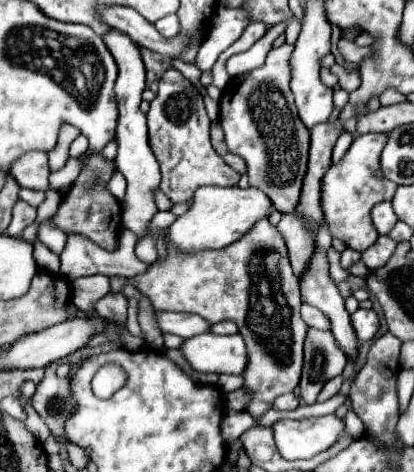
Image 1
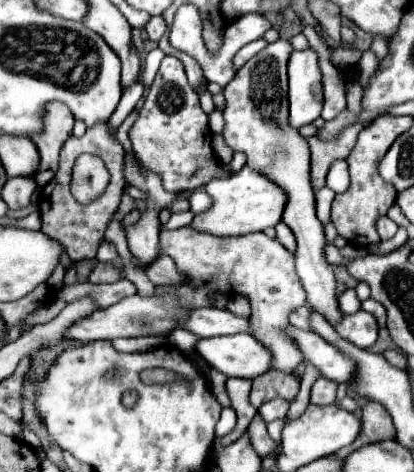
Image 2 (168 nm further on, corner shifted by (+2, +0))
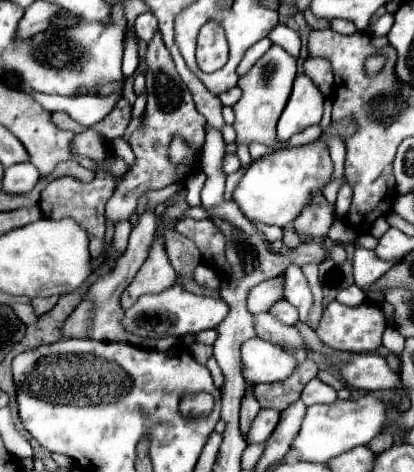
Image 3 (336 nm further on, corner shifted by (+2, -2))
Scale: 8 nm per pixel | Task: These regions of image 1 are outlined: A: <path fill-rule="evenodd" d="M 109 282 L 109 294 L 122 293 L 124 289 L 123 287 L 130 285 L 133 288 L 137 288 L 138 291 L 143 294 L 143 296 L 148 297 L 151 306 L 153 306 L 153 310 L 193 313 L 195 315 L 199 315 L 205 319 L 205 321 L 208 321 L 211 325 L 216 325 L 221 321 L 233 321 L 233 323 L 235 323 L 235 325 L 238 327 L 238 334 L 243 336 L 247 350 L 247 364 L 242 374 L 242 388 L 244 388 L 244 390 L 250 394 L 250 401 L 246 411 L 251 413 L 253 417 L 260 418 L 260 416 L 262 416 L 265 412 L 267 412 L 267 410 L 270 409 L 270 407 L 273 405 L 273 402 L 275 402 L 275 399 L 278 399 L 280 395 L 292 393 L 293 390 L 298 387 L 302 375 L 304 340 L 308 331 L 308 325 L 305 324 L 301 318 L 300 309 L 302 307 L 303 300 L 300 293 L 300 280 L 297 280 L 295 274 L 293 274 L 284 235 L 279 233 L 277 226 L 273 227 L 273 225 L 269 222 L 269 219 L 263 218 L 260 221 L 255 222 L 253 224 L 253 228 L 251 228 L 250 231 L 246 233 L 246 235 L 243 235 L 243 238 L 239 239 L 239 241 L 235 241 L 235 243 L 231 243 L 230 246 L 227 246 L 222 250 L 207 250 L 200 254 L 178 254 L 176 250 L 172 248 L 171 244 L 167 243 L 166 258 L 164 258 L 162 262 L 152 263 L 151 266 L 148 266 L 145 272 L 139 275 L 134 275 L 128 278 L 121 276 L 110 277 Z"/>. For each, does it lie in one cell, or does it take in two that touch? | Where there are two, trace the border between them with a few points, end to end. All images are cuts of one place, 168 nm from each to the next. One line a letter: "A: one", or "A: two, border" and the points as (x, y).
A: one

